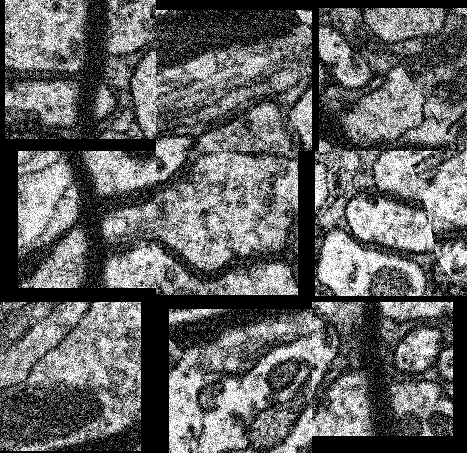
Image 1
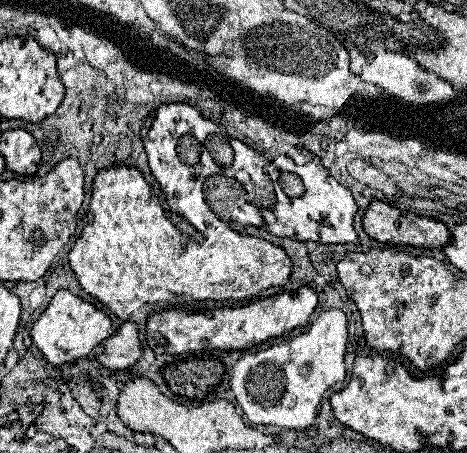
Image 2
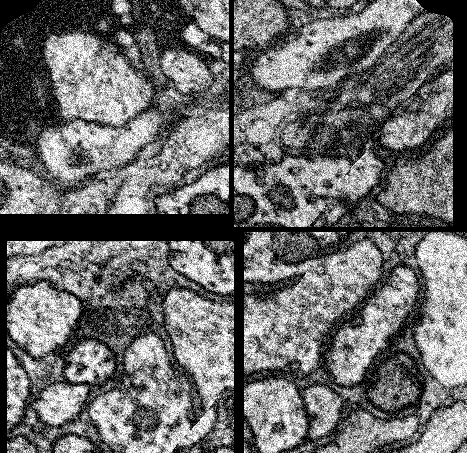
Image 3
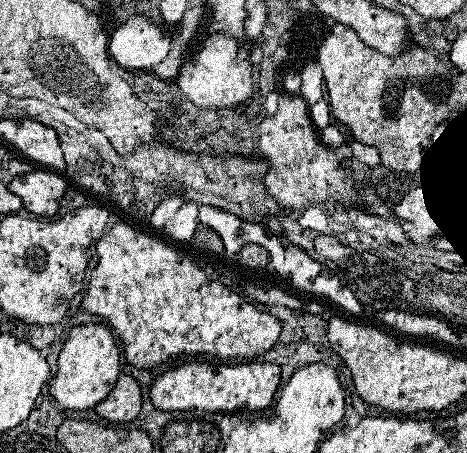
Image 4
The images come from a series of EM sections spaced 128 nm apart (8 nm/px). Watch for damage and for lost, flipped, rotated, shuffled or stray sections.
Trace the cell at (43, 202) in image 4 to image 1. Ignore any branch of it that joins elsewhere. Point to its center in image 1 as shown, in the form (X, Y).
(419, 348)

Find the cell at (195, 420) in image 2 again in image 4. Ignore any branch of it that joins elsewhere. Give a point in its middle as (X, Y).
(94, 446)

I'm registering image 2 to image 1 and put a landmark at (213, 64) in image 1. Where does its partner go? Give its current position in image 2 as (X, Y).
(418, 145)

